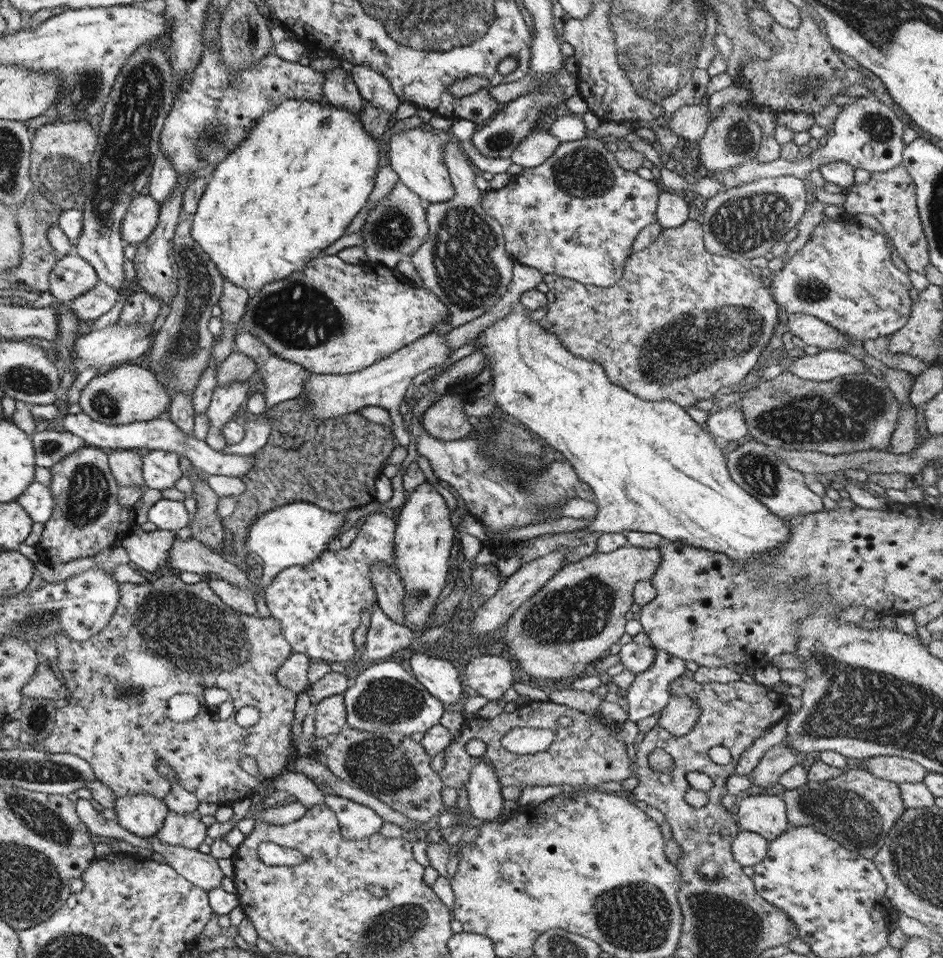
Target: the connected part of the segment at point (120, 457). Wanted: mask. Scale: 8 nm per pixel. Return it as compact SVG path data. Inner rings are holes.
M119 449L108 451L108 458L109 468L119 485L136 485L146 490L142 476L143 456L134 449Z

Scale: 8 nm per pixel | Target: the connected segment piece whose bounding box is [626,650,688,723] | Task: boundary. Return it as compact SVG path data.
M657 650L654 663L638 673L627 689L627 720L638 723L661 711L672 697L668 688L670 682L687 674L686 661Z

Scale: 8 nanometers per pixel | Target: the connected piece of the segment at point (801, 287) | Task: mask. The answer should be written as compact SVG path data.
M824 216L823 222L818 224L813 230L810 240L808 240L808 243L804 246L804 248L798 251L795 256L791 257L789 261L784 264L783 268L774 273L771 295L775 298L775 301L778 302L784 310L786 310L786 312L808 314L810 316L818 317L820 320L826 322L826 324L829 324L830 326L838 329L838 331L848 335L848 337L852 337L859 341L865 341L868 340L868 338L870 338L870 340L874 340L875 338L880 338L880 336L894 334L895 332L898 332L898 330L900 330L900 328L902 328L911 317L913 303L910 300L908 292L910 292L910 289L913 288L913 286L908 274L902 272L902 270L898 269L894 265L894 262L892 262L893 246L889 244L889 241L890 239L883 236L880 232L863 227L853 218L844 218L837 221Z

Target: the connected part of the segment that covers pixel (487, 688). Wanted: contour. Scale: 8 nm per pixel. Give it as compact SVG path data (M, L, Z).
M483 655L466 664L466 682L486 700L499 700L516 681L512 664L498 655Z

